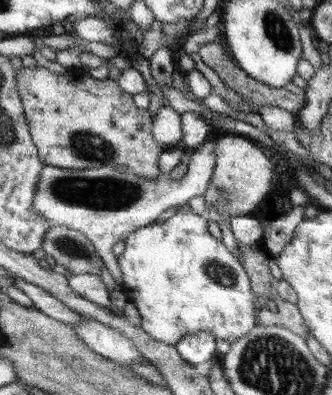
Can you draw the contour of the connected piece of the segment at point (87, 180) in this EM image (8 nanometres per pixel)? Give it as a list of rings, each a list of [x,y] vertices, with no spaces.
[[[210,135],[201,147],[193,150],[188,171],[181,181],[171,180],[165,174],[157,180],[145,180],[129,170],[121,172],[112,165],[74,170],[45,164],[34,192],[33,208],[53,226],[66,226],[82,232],[94,244],[114,280],[122,285],[124,276],[120,271],[118,256],[112,251],[113,246],[139,227],[155,223],[165,210],[186,204],[191,198],[201,196],[208,190],[217,162],[215,143]]]

